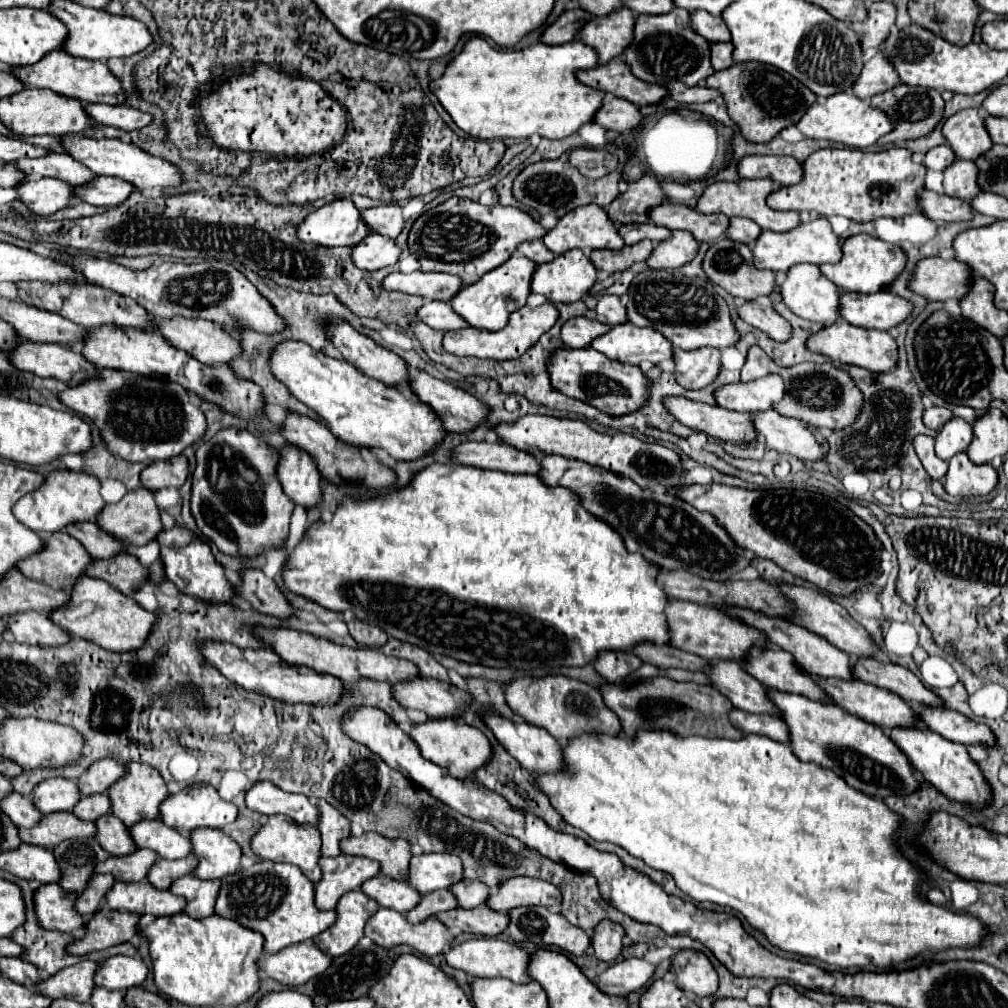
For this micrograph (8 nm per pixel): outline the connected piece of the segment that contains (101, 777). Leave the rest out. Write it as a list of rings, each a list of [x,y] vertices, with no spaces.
[[[100,759],[92,763],[86,769],[86,773],[78,779],[78,787],[84,797],[94,793],[106,793],[124,775],[126,775],[124,763],[118,763],[116,759]]]

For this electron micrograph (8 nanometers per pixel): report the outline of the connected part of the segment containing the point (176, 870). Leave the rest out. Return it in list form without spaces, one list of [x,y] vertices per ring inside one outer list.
[[[190,855],[188,859],[178,859],[178,861],[166,861],[166,859],[158,859],[156,867],[152,867],[152,873],[148,873],[148,881],[158,887],[158,889],[170,889],[170,885],[184,877],[190,875],[198,865],[198,859],[194,855]]]

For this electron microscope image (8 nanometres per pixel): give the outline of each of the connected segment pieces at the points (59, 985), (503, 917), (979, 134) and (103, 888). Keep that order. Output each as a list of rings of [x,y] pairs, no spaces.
[[[82,961],[78,965],[66,967],[50,979],[44,979],[38,985],[38,991],[50,999],[74,999],[88,1003],[92,989],[96,987],[94,975],[100,969],[100,963]]]
[[[476,907],[476,909],[456,909],[456,911],[446,911],[440,915],[440,921],[448,923],[450,929],[454,931],[464,931],[464,933],[474,933],[482,937],[496,937],[502,935],[510,923],[508,913],[498,913],[492,911],[490,907]]]
[[[978,109],[958,111],[950,119],[946,119],[942,133],[958,159],[976,161],[994,145],[986,131],[984,117],[980,115]]]
[[[98,873],[92,875],[92,883],[88,883],[88,891],[82,891],[76,901],[76,909],[80,911],[80,915],[84,915],[86,919],[92,919],[92,915],[98,909],[102,909],[104,897],[114,883],[116,879],[112,875],[98,875]]]

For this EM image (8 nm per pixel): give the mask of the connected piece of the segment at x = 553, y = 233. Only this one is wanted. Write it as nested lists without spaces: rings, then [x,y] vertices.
[[[584,205],[578,207],[576,211],[570,211],[568,215],[564,215],[558,225],[554,229],[550,229],[546,233],[546,237],[542,239],[544,245],[554,253],[554,255],[562,255],[570,249],[622,249],[624,247],[624,239],[618,233],[618,227],[610,221],[610,217],[606,215],[606,211],[598,205]]]

